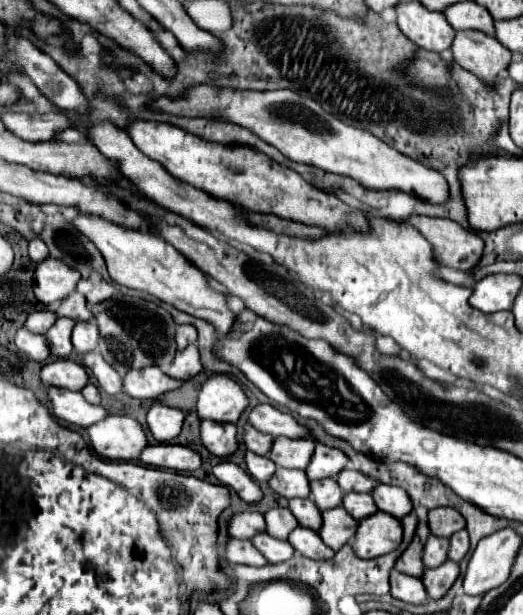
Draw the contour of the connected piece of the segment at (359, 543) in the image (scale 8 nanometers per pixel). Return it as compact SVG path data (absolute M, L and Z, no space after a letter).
M386 512L370 514L358 520L352 550L360 558L376 558L392 552L402 540L402 524Z

